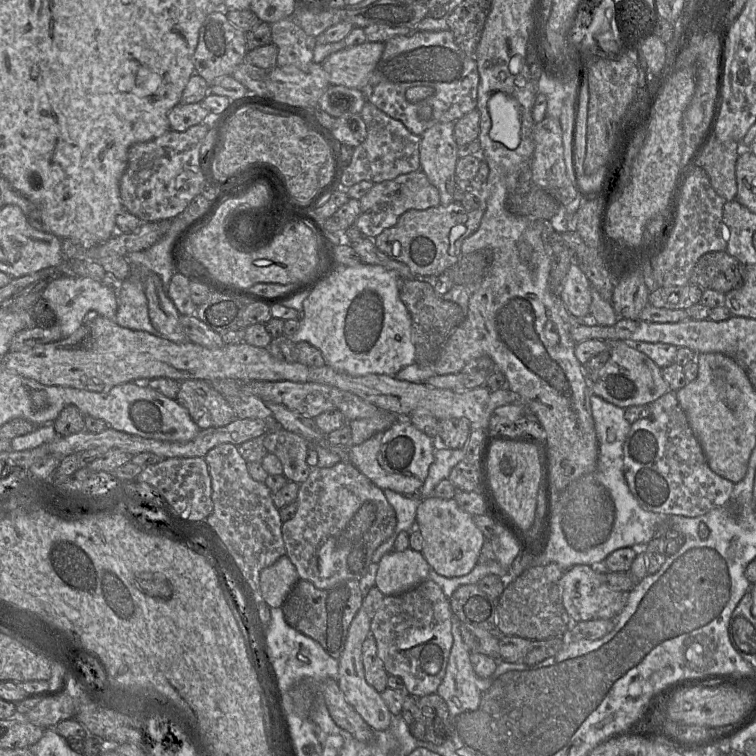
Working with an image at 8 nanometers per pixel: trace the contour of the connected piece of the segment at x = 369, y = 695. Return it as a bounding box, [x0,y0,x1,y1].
[337,606,394,731]

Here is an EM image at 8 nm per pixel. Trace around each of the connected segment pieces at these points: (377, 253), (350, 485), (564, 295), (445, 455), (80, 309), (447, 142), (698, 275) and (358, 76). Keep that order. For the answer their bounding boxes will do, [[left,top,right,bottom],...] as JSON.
[[350,237,417,279],[282,462,397,589],[560,262,592,317],[419,442,464,497],[41,276,117,338],[420,123,458,205],[689,251,745,294],[321,42,384,90]]

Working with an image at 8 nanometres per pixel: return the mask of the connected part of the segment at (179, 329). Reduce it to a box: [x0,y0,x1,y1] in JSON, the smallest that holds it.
[144,272,191,343]

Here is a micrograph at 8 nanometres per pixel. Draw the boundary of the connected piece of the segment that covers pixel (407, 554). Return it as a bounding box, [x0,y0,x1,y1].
[376,550,429,596]

